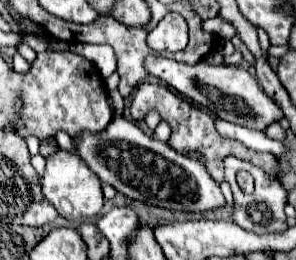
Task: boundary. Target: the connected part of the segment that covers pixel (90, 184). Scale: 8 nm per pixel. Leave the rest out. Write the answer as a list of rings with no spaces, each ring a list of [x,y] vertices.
[[[59,150],[51,156],[47,156],[47,168],[45,168],[45,176],[41,178],[41,186],[43,186],[45,198],[55,206],[59,216],[63,216],[71,222],[93,218],[103,208],[101,180],[77,154]]]

